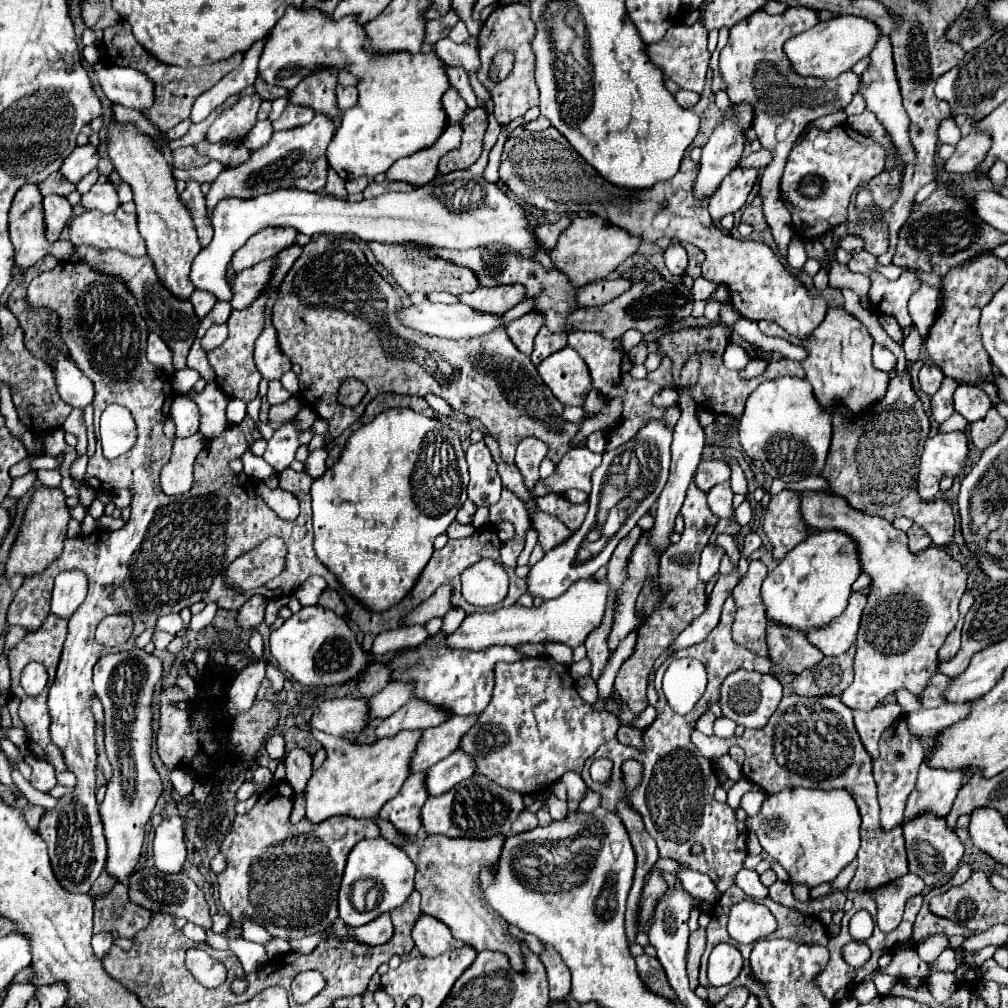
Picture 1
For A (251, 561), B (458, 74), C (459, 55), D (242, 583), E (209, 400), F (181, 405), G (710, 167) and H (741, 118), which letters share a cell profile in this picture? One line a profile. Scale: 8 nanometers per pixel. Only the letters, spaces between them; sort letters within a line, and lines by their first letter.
A D
B
C
E
F
G H

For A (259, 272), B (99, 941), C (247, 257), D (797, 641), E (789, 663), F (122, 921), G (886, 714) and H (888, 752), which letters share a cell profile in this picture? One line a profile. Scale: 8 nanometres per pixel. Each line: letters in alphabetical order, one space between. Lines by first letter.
A
B
C
D E
F
G
H

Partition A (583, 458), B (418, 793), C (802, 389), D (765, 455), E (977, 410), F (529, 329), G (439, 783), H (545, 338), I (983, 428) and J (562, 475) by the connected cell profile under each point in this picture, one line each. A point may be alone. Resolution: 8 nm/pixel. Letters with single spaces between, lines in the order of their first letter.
A J
B
C D
E
F
G
H
I

